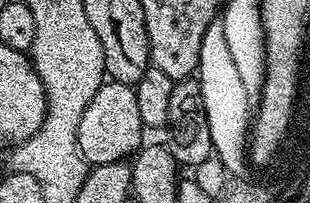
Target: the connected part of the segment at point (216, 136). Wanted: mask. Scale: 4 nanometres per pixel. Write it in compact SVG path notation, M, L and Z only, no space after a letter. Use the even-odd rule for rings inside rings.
M223 23L211 24L206 30L206 38L202 38L198 79L202 86L202 98L206 102L206 118L210 118L213 153L224 163L224 168L229 174L244 176L246 149L250 144L250 109L246 102L246 89L242 87L240 75L234 67L230 46L226 46L226 30Z

